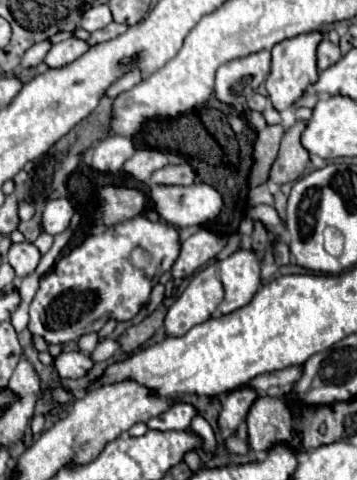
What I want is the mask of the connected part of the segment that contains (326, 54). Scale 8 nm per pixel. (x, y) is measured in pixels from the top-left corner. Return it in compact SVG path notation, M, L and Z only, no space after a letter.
M323 38L323 42L317 48L317 66L319 66L319 70L325 70L325 68L333 66L339 58L341 58L339 46L331 44L329 38Z

